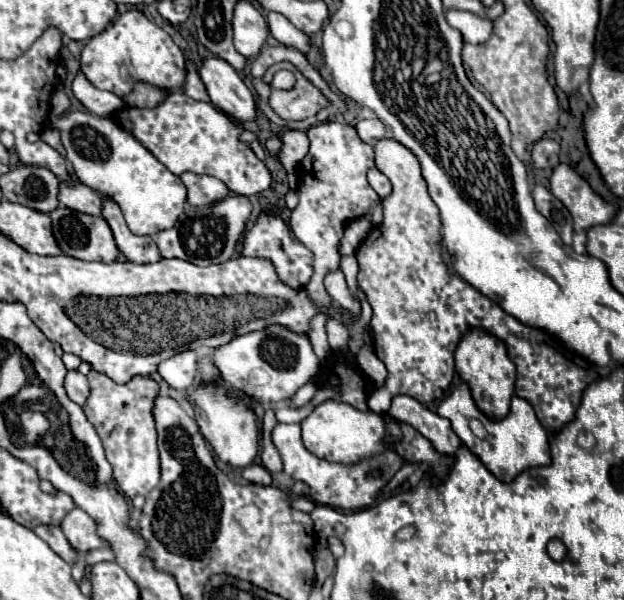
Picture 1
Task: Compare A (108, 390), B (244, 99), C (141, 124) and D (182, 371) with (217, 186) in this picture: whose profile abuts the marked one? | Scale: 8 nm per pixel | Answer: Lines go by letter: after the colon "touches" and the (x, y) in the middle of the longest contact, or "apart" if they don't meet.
A: apart
B: apart
C: touches (210, 176)
D: apart

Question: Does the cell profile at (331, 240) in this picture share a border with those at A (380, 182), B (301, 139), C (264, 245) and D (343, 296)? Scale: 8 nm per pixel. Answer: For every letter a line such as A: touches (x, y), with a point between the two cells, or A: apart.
A: touches (370, 184)
B: touches (307, 150)
C: touches (306, 248)
D: touches (323, 280)

